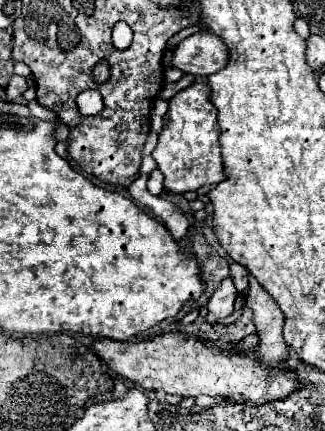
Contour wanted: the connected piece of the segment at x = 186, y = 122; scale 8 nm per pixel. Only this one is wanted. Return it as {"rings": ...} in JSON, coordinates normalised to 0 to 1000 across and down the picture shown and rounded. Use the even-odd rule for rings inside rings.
{"rings":[[[594,193],[520,234],[520,258],[502,271],[502,299],[489,309],[471,369],[489,397],[508,406],[508,439],[520,448],[606,443],[625,429],[668,429],[692,415],[686,369],[674,341],[674,285],[668,253],[643,234],[643,202],[631,193]]]}

